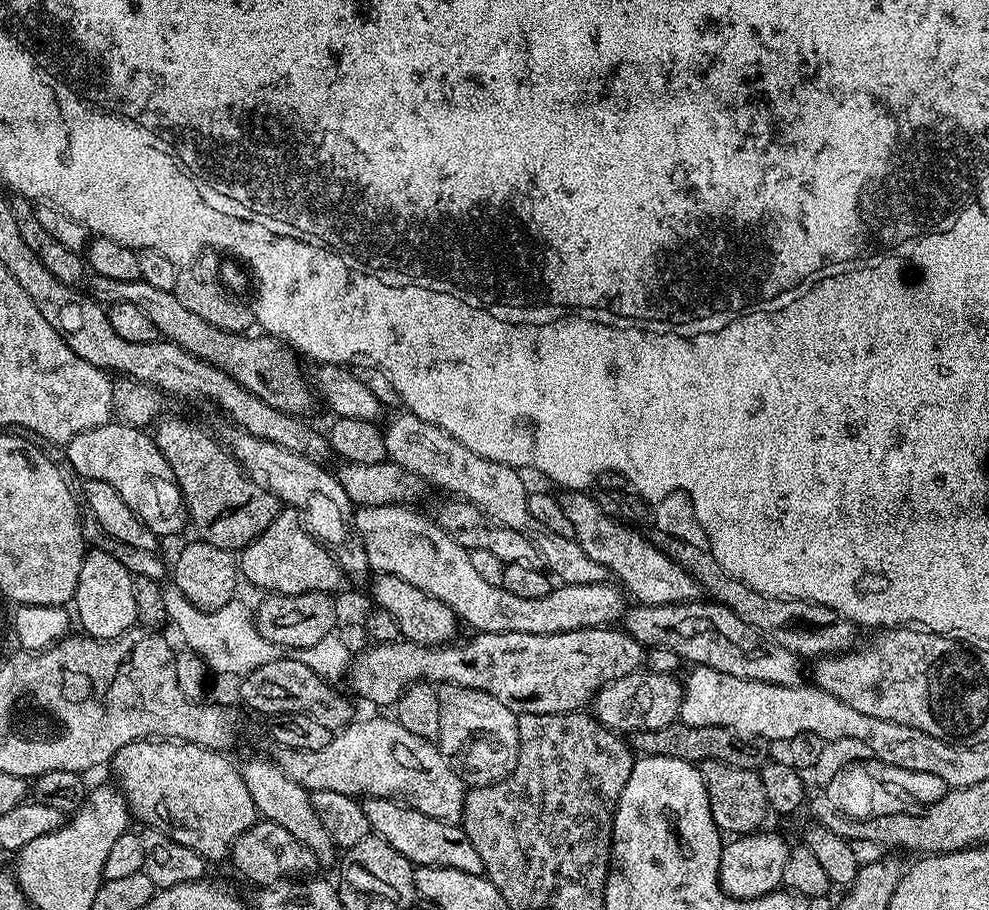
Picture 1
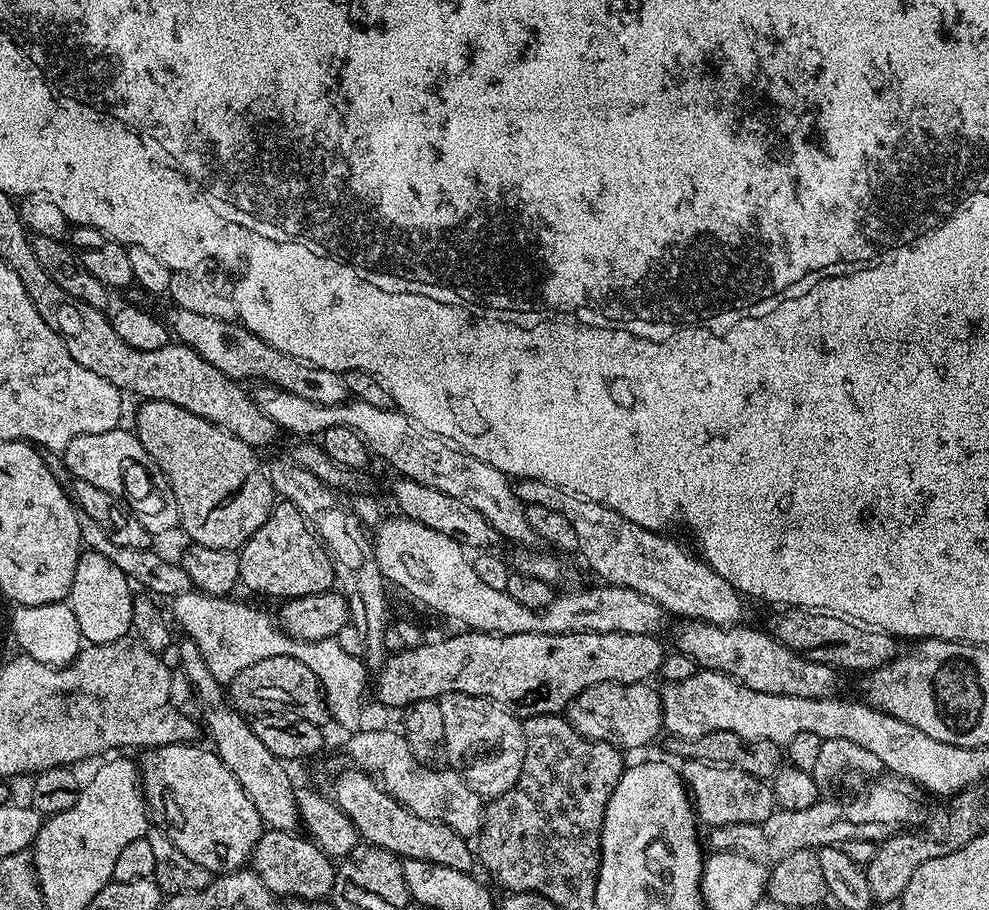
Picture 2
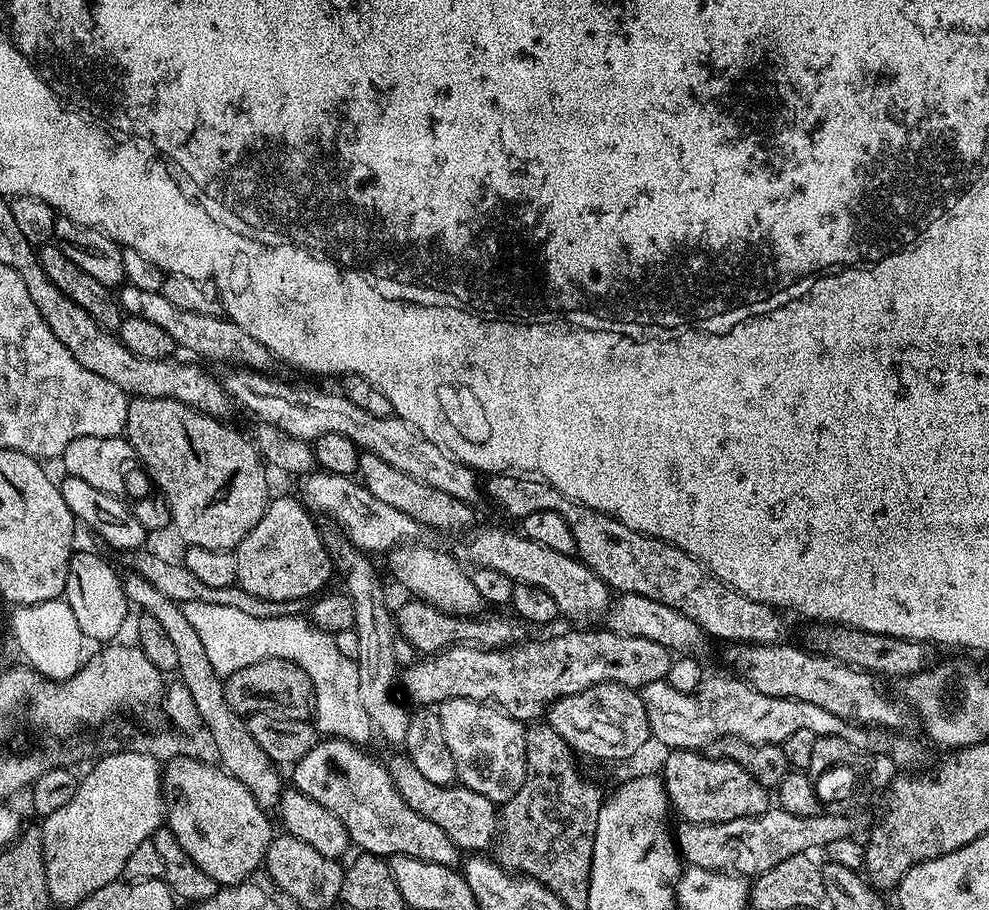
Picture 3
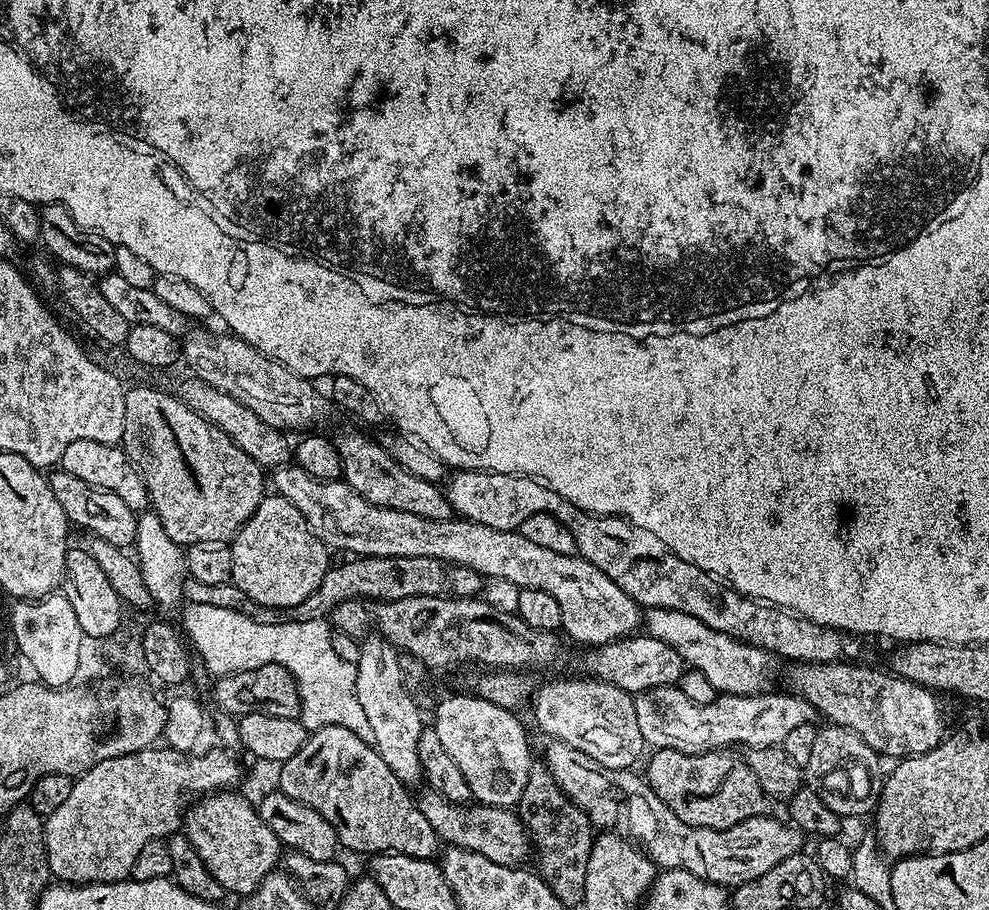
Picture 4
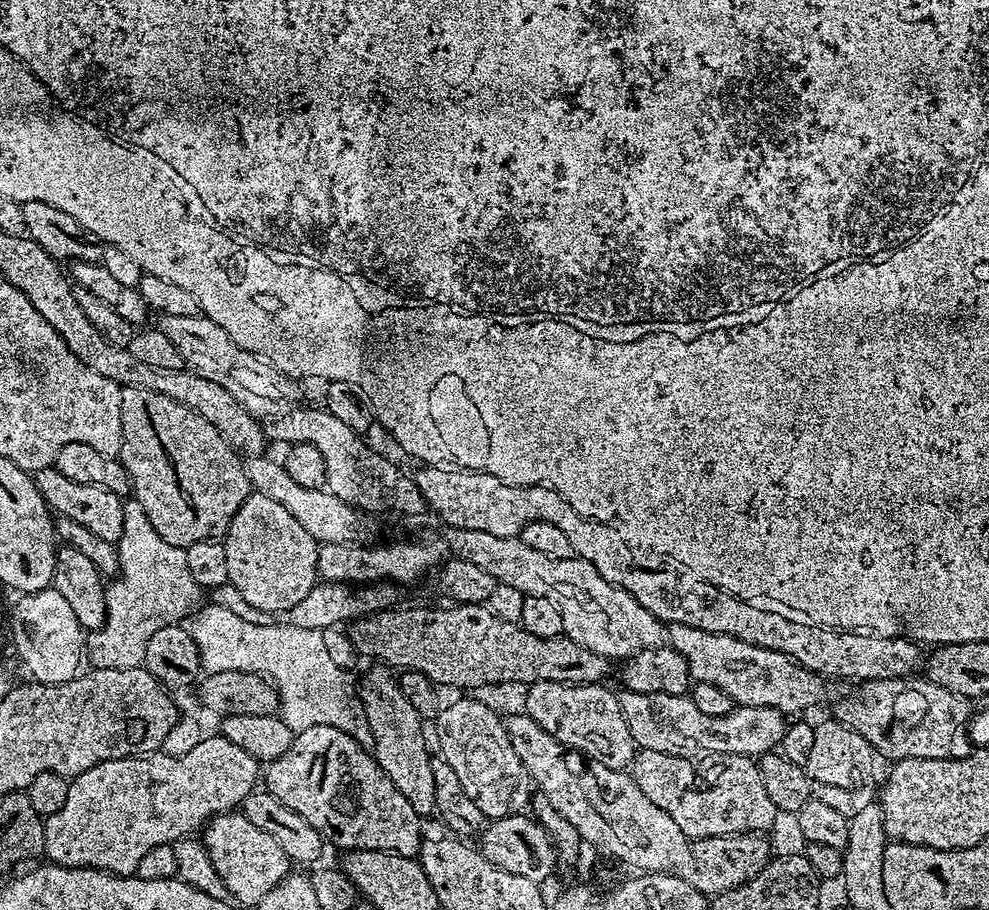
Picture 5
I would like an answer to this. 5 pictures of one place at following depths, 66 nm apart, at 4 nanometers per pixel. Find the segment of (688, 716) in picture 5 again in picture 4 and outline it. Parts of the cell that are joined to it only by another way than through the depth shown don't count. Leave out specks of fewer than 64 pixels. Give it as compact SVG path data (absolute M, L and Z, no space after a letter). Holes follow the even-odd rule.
M678 686L651 688L635 697L634 710L638 714L638 730L642 730L645 745L652 750L665 748L682 754L702 754L731 749L731 744L744 748L780 746L790 730L813 723L814 709L801 696L779 696L778 693L773 690L762 696L720 694L714 702L698 706L698 702L690 702Z

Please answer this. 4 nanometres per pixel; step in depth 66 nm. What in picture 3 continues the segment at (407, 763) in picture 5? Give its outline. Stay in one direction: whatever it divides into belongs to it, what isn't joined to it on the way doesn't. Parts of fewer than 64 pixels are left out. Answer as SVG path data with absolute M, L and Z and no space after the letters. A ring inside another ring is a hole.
M348 564L344 568L343 591L354 602L356 633L358 634L358 694L366 714L370 714L372 727L388 744L403 745L408 729L409 709L404 709L392 693L398 684L398 669L394 662L394 638L398 629L390 615L390 608L384 605L384 588L376 577L372 564Z

